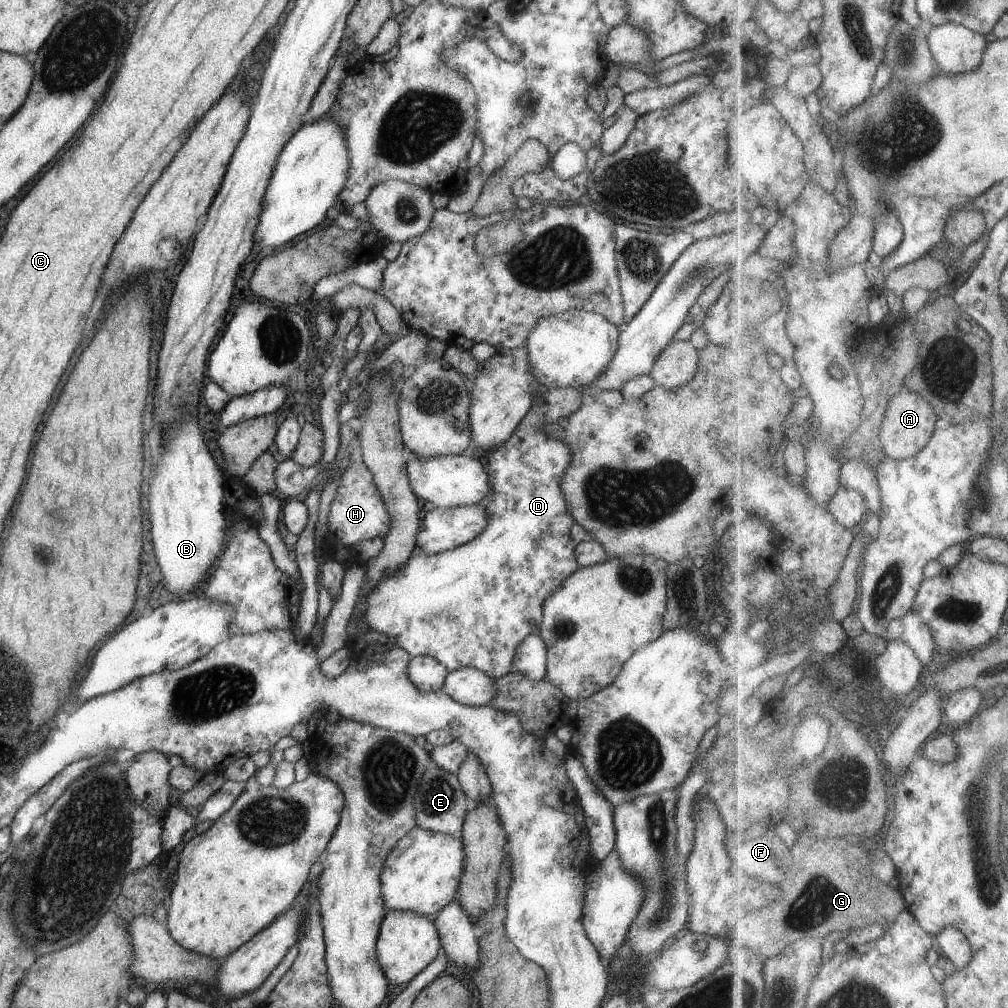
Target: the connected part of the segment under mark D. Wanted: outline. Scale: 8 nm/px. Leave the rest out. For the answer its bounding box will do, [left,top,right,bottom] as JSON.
[364,388,585,680]

